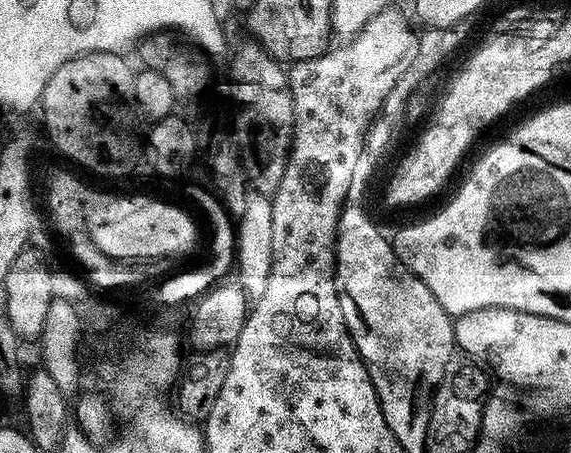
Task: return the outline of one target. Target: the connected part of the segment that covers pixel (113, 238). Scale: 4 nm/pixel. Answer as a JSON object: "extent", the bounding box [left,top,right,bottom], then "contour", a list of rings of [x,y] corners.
{"extent":[88,201,199,258],"contour":[[[145,201],[142,209],[118,222],[88,228],[95,248],[107,257],[174,258],[194,249],[199,231],[194,219],[181,207],[163,201]]]}

